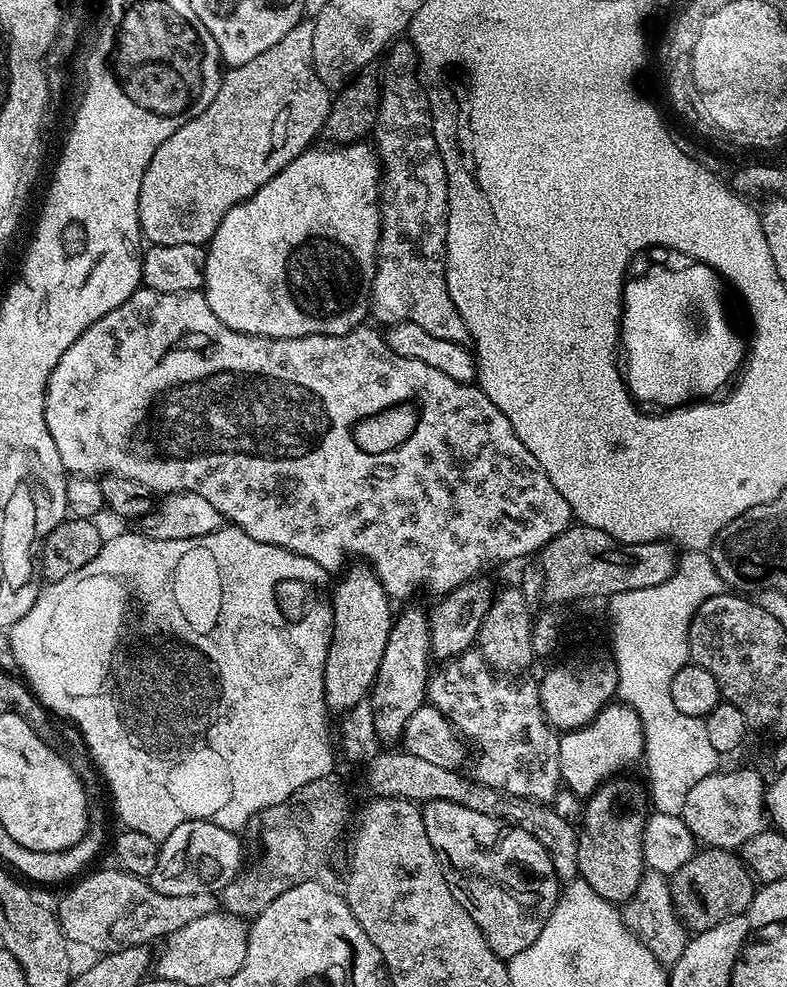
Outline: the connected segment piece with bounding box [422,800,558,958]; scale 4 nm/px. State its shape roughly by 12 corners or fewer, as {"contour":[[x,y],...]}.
{"contour":[[453,801],[422,815],[444,881],[495,956],[558,899],[542,843]]}

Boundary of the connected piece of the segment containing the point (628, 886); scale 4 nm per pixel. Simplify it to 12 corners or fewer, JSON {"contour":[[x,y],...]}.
{"contour":[[619,778],[587,797],[577,873],[620,906],[646,870],[646,796]]}

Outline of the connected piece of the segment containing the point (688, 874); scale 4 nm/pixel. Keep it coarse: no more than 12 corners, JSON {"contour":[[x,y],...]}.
{"contour":[[705,847],[672,873],[676,914],[696,934],[745,912],[751,872]]}

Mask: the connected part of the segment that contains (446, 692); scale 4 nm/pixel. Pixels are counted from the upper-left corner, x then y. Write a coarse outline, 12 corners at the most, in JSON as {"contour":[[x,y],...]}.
{"contour":[[465,654],[430,688],[431,707],[480,762],[475,779],[548,802],[558,736],[540,689],[503,692]]}

